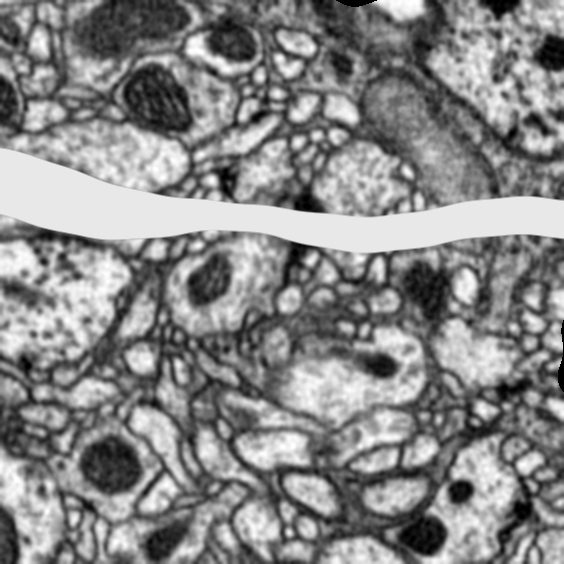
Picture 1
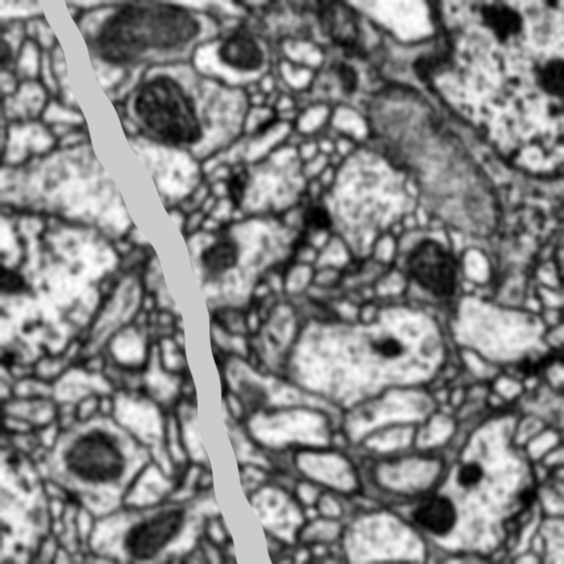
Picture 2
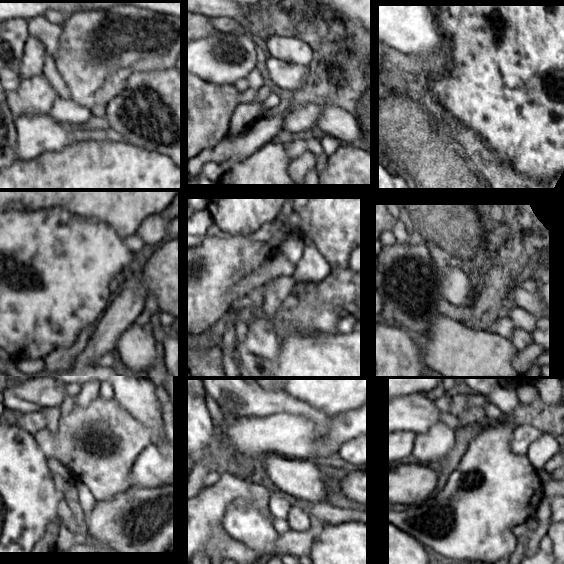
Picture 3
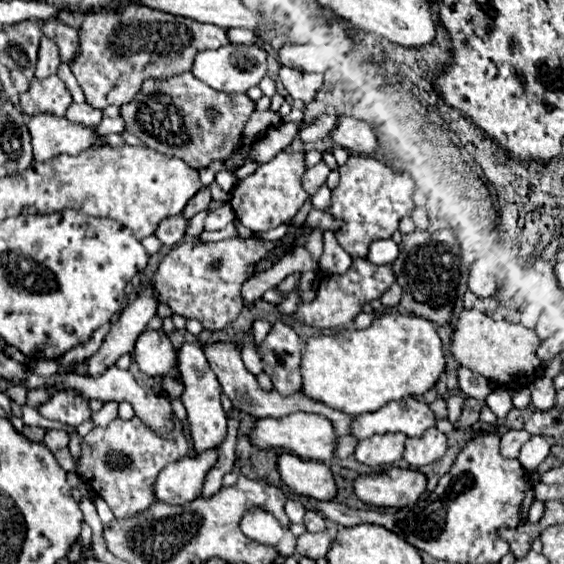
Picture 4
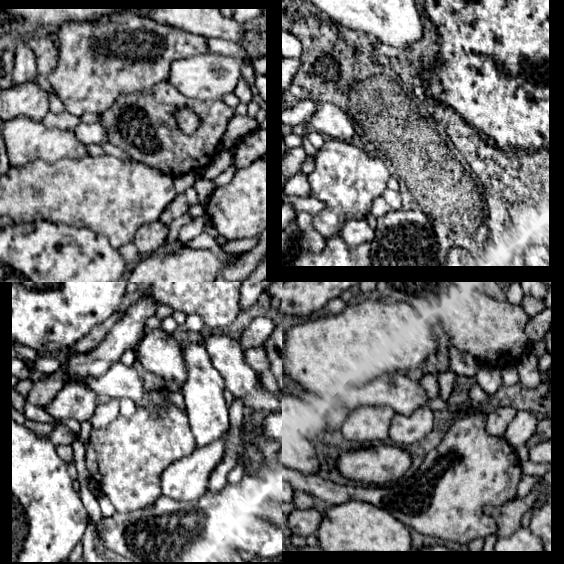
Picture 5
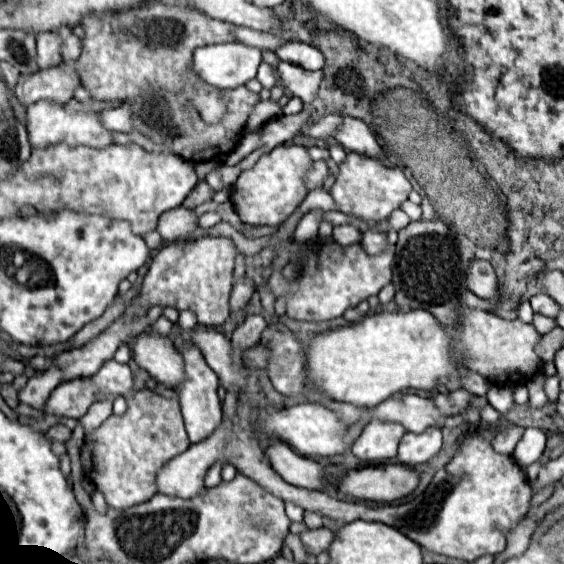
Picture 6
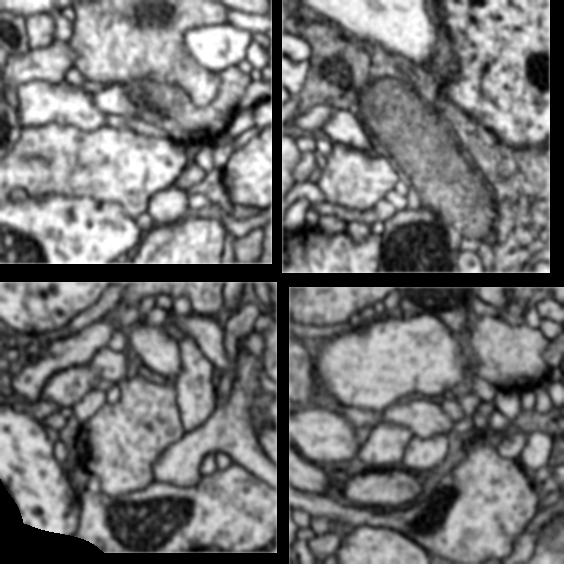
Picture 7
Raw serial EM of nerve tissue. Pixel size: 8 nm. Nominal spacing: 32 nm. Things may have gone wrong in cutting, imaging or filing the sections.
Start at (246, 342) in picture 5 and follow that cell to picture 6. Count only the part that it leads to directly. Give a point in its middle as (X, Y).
(248, 335)

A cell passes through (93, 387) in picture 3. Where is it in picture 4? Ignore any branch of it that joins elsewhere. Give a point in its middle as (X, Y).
(102, 418)

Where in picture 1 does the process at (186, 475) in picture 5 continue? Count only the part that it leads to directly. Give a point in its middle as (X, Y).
(157, 501)

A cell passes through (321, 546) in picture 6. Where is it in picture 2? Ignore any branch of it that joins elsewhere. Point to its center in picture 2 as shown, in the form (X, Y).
(325, 530)

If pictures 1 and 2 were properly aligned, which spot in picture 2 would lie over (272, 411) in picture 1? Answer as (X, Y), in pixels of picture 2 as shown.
(280, 388)

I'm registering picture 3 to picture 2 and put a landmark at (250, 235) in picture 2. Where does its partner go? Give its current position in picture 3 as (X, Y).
(225, 248)

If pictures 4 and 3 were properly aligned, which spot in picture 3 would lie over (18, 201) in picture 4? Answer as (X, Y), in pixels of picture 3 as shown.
(4, 199)

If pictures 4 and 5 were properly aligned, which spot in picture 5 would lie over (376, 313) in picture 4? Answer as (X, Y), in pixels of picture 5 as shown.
(353, 299)

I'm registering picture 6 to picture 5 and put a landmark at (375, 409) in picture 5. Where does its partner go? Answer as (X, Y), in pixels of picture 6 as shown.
(384, 427)

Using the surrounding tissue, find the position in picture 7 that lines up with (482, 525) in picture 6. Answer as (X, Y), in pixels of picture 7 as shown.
(488, 530)

